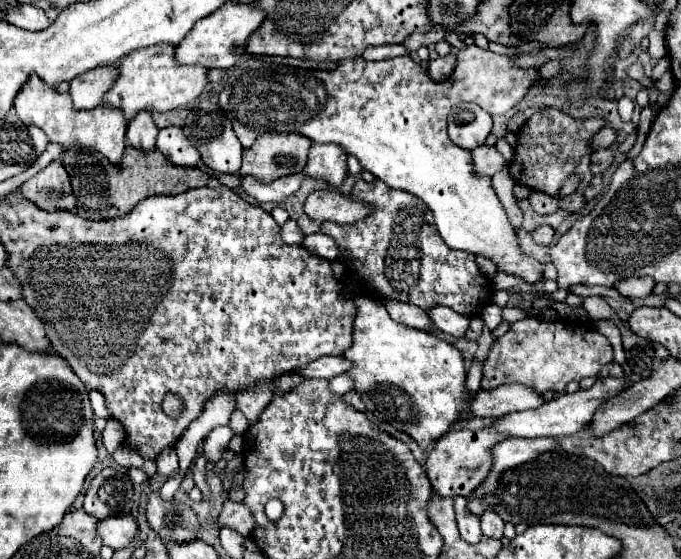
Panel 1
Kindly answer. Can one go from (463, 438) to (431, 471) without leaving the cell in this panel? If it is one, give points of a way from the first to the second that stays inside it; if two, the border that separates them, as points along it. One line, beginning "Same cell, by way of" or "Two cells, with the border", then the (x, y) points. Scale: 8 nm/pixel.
Same cell, by way of (445, 468)

